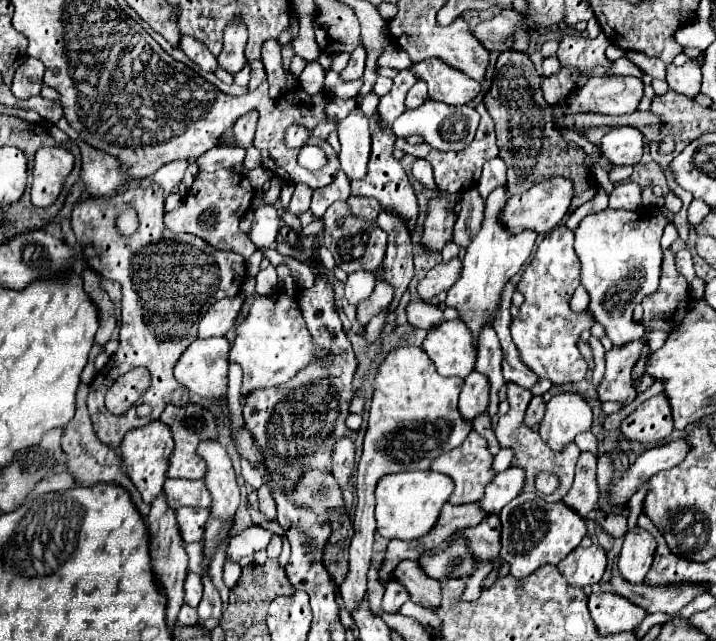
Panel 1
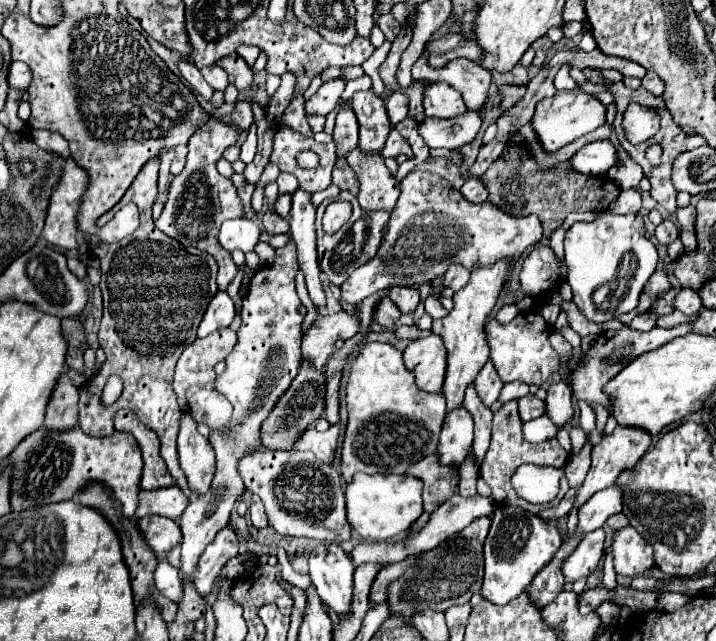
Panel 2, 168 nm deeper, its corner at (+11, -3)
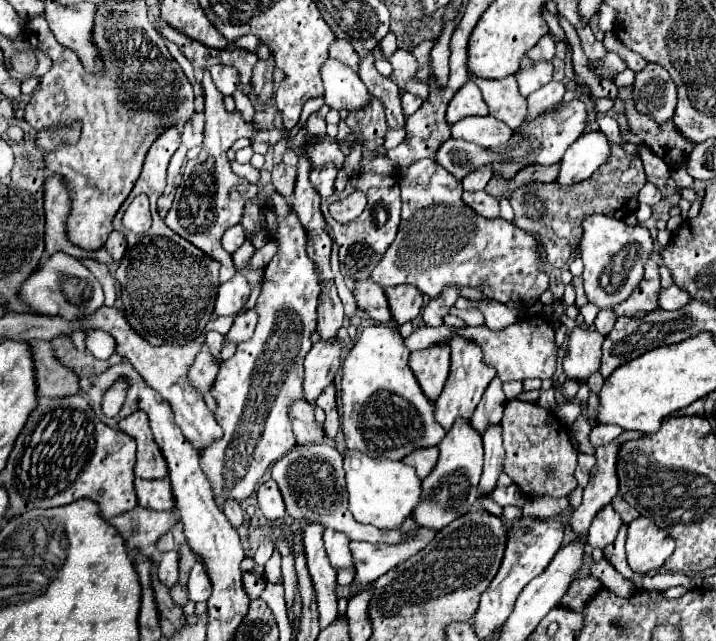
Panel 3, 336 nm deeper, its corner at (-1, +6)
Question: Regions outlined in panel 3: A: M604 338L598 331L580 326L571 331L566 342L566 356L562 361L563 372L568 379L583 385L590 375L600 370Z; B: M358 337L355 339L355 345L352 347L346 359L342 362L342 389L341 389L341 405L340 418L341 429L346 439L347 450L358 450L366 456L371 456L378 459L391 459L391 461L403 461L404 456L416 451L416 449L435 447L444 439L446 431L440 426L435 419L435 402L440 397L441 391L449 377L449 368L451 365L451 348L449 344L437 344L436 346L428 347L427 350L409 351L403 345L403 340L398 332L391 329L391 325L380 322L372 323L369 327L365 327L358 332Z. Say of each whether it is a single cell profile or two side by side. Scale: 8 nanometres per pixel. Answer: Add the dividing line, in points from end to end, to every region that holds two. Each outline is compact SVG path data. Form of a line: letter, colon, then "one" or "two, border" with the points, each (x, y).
A: one
B: two, border (411, 352), (408, 355), (407, 364), (422, 392), (434, 402)

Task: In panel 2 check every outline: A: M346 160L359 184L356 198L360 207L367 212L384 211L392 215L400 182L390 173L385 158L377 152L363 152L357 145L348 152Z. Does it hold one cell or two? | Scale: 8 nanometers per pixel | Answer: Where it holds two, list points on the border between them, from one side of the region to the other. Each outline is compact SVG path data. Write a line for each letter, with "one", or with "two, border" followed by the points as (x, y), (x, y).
A: one

